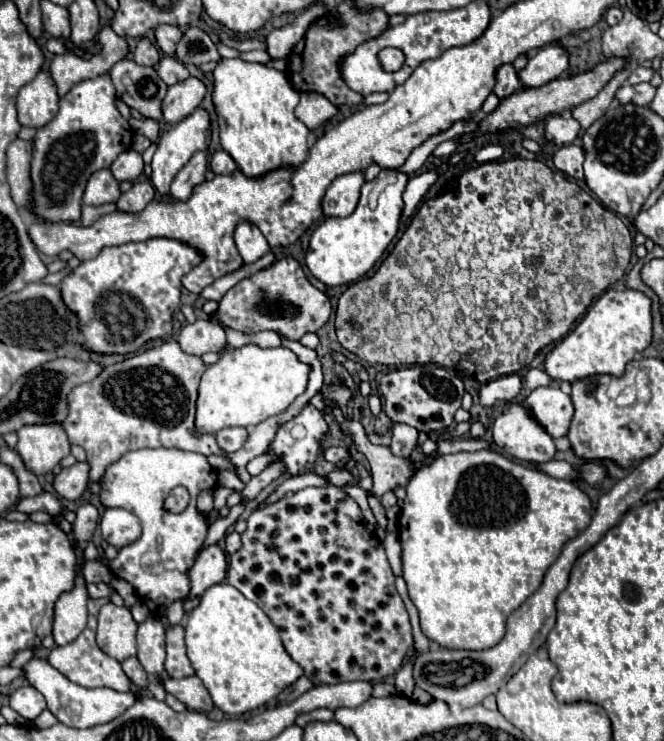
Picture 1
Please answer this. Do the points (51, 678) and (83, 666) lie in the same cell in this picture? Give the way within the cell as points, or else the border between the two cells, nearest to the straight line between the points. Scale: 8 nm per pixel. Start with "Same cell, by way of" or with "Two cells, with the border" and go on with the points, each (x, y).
Two cells, with the border (47, 660), (62, 675), (65, 675), (70, 681), (82, 687), (87, 687), (88, 689), (107, 687), (120, 693), (128, 693), (128, 691), (134, 690)

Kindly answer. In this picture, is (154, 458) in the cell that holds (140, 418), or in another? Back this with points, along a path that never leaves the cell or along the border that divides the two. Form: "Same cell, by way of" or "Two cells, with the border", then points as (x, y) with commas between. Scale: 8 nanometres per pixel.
Two cells, with the border (102, 482), (105, 470), (110, 465), (120, 461), (126, 453), (137, 451), (138, 449), (181, 449), (182, 451), (200, 453), (200, 455), (207, 456)

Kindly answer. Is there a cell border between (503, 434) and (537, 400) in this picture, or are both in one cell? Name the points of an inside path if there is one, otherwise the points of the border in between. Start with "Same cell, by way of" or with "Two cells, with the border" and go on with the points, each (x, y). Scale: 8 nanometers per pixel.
Two cells, with the border (521, 402), (528, 408), (531, 416), (537, 422), (540, 422), (546, 433), (553, 437), (554, 440)

